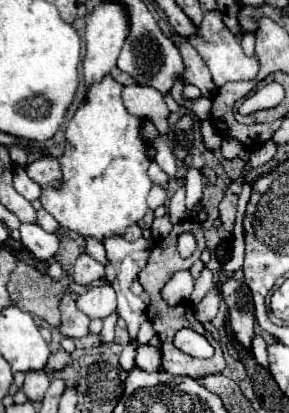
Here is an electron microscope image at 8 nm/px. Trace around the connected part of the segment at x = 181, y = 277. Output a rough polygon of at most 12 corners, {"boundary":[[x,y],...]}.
{"boundary":[[178,271],[164,283],[160,295],[168,305],[190,299],[194,279]]}

